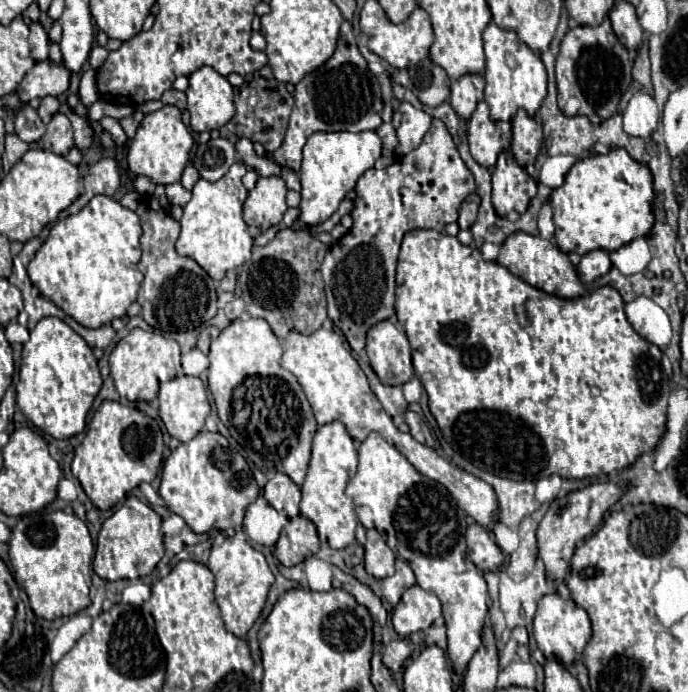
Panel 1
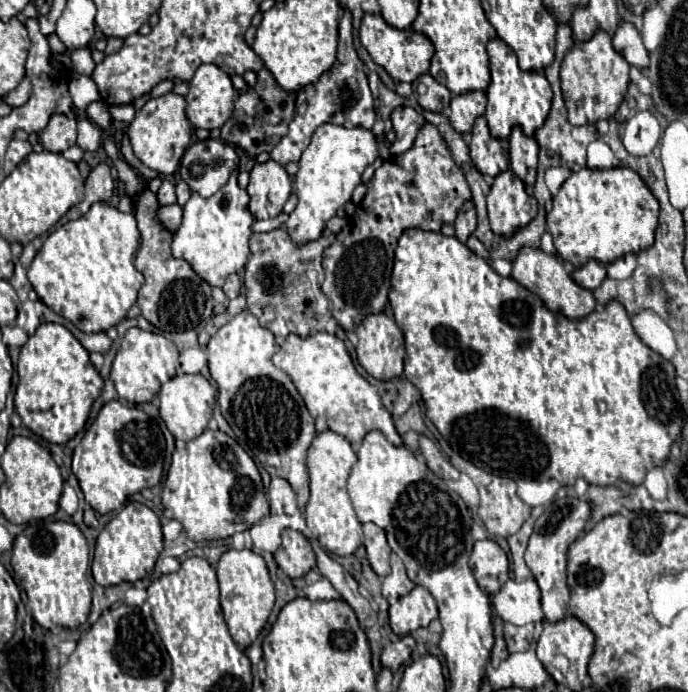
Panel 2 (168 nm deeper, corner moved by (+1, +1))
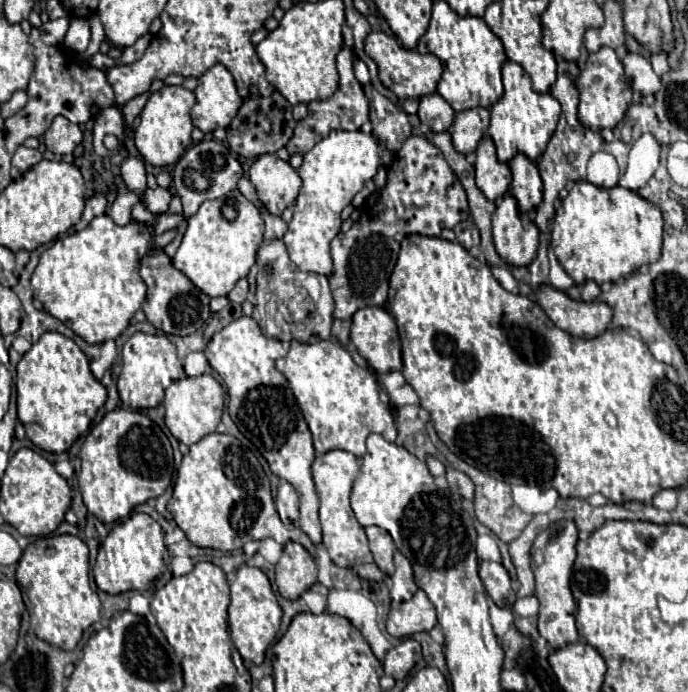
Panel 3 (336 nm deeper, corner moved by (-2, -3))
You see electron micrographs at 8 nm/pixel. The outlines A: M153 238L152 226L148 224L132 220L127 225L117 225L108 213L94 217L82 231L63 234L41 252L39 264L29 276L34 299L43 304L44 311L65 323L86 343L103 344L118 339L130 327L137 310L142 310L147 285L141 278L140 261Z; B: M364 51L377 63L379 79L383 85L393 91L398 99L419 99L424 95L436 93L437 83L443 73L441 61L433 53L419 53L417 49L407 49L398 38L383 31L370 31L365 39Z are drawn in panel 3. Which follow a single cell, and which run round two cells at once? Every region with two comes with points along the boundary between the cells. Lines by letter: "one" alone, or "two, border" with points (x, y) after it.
A: one
B: one

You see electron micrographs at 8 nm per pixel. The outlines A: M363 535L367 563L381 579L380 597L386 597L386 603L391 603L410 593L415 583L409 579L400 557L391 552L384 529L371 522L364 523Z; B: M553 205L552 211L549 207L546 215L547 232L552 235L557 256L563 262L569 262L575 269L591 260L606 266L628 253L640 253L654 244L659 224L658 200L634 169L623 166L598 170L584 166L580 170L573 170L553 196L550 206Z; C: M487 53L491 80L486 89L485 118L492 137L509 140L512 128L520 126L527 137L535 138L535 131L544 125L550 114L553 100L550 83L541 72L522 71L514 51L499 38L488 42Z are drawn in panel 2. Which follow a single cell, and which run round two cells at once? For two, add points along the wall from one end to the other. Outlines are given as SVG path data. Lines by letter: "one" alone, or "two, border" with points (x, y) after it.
A: two, border (391, 552), (388, 558), (390, 571), (381, 579)
B: one
C: one

